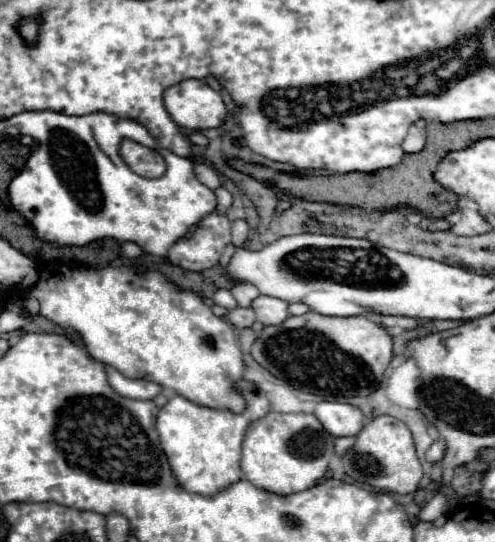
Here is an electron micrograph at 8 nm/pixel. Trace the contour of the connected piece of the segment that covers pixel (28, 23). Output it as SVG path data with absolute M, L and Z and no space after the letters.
M24 19L24 23L20 23L20 33L24 35L26 41L34 43L36 41L36 31L38 31L38 23L32 19Z

